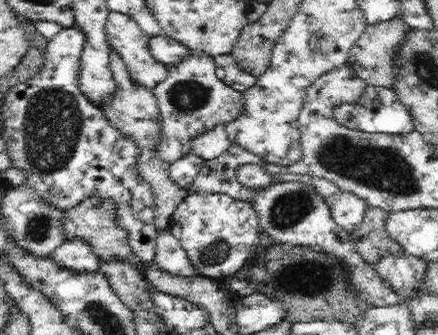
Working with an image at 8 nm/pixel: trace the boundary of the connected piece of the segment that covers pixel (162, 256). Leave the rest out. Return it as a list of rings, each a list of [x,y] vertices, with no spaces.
[[[168,230],[157,235],[155,262],[158,270],[174,277],[196,275],[186,251],[181,247],[180,241]]]

